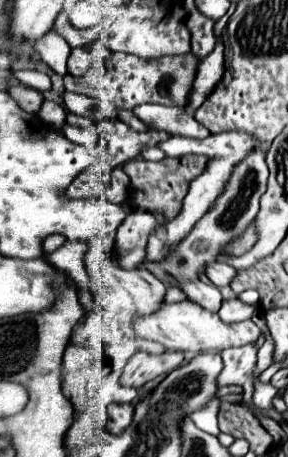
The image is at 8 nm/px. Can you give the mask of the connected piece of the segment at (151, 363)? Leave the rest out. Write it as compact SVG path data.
M143 351L135 353L127 361L121 373L121 385L141 389L147 381L177 367L181 361L183 361L183 353L175 353L175 351L167 351L165 355L149 355Z

